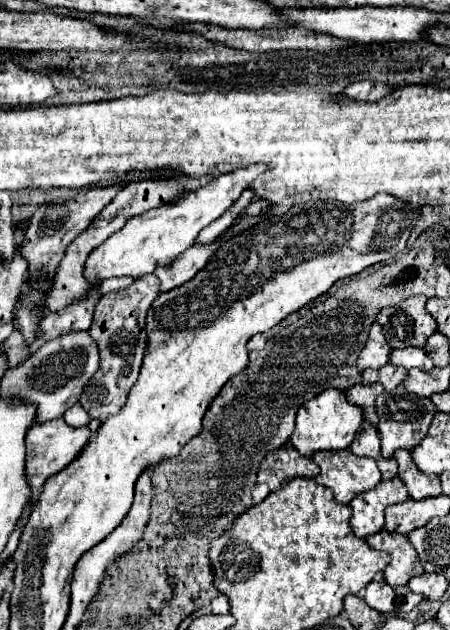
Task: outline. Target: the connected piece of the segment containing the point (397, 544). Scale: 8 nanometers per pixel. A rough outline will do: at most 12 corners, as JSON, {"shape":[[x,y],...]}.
{"shape":[[381,530],[367,536],[391,562],[387,584],[405,586],[425,572],[407,536]]}

